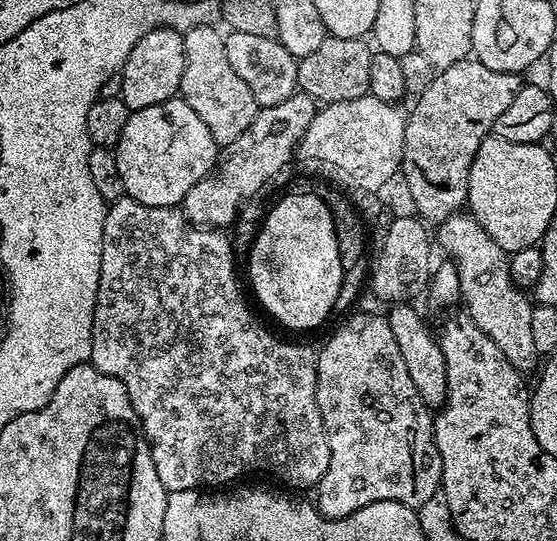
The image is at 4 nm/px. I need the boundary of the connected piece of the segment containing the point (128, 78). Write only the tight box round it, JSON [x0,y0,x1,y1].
[121,26,185,112]

